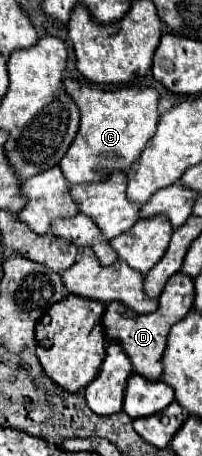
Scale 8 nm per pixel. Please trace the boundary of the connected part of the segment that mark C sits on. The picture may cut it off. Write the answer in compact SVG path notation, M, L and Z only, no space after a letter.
M72 78L64 80L68 94L80 108L80 130L64 154L60 168L70 186L106 180L114 170L130 170L142 154L146 142L154 136L158 124L158 92L150 86L124 86L102 90L98 86L80 84Z

